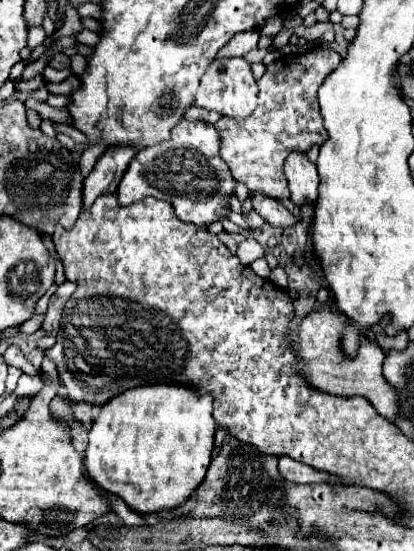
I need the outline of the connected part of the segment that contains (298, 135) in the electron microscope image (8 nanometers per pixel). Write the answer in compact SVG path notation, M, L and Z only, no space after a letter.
M329 46L283 56L269 64L259 80L259 106L255 112L241 122L221 118L215 124L221 138L219 156L237 182L243 182L253 192L265 192L269 198L289 198L283 162L291 150L307 152L313 144L327 140L319 114L317 90L339 62L341 56Z

